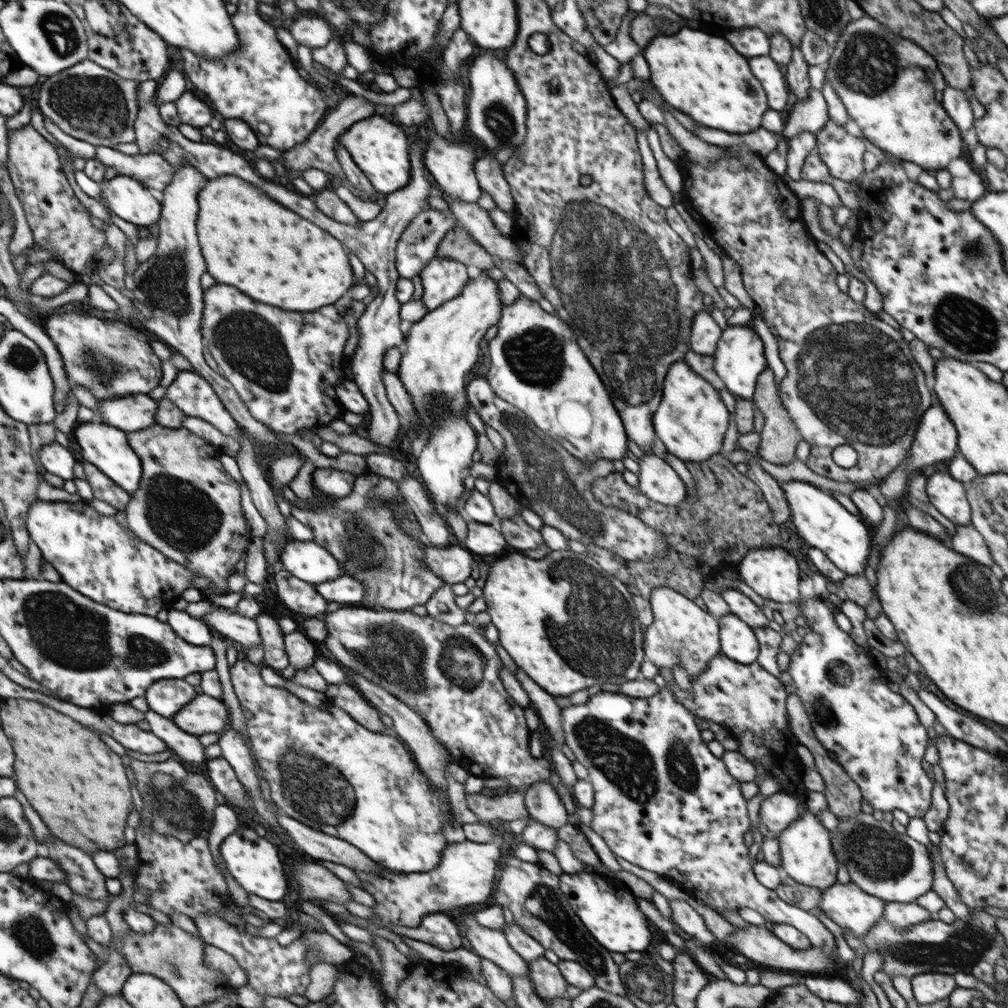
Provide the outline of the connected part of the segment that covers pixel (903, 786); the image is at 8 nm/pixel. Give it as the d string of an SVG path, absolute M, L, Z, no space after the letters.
M799 597L800 602L800 616L808 619L807 634L804 640L797 646L796 651L790 657L790 666L787 673L790 674L796 686L796 694L802 699L804 708L808 713L812 730L814 730L816 738L826 751L830 751L836 755L838 764L850 775L850 778L859 786L864 800L874 808L876 814L881 815L882 812L892 812L893 810L904 810L911 818L923 818L924 813L930 808L932 802L932 788L934 782L926 775L926 771L922 767L922 760L928 746L927 729L922 726L916 714L915 708L910 704L905 696L892 692L888 688L888 683L892 680L892 676L888 672L882 670L876 665L874 659L870 655L869 650L861 648L854 642L849 633L843 632L838 627L834 614L836 609L833 608L827 601L822 599Z

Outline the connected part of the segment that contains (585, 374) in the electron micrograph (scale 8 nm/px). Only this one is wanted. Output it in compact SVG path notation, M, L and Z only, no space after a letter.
M520 295L514 303L503 305L498 332L488 343L491 366L486 379L494 392L505 402L512 404L518 411L528 416L540 430L554 438L562 448L566 448L586 467L602 458L622 460L626 457L628 440L622 418L618 416L606 386L594 372L592 364L578 348L576 333L560 317L546 312L538 301Z

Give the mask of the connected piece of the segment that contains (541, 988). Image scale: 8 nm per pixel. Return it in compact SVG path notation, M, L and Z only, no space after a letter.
M546 957L527 962L529 979L533 982L535 993L544 1000L567 997L568 983L557 965L548 961Z

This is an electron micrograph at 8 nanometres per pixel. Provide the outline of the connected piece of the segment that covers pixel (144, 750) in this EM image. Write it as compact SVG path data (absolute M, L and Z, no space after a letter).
M64 702L64 714L72 716L74 720L80 720L84 726L92 726L108 736L112 736L116 742L120 742L128 750L142 754L158 754L167 749L166 744L150 731L144 731L134 724L120 724L113 720L110 714L96 713L94 709L82 708Z

